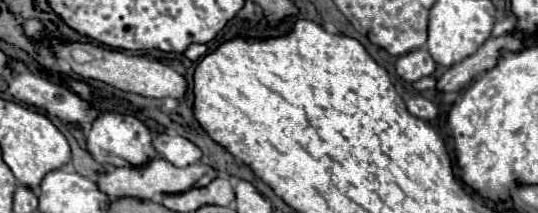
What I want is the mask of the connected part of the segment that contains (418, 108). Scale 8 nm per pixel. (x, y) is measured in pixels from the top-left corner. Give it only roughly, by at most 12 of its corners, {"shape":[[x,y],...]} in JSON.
{"shape":[[423,96],[407,100],[407,110],[421,120],[433,120],[437,106]]}

